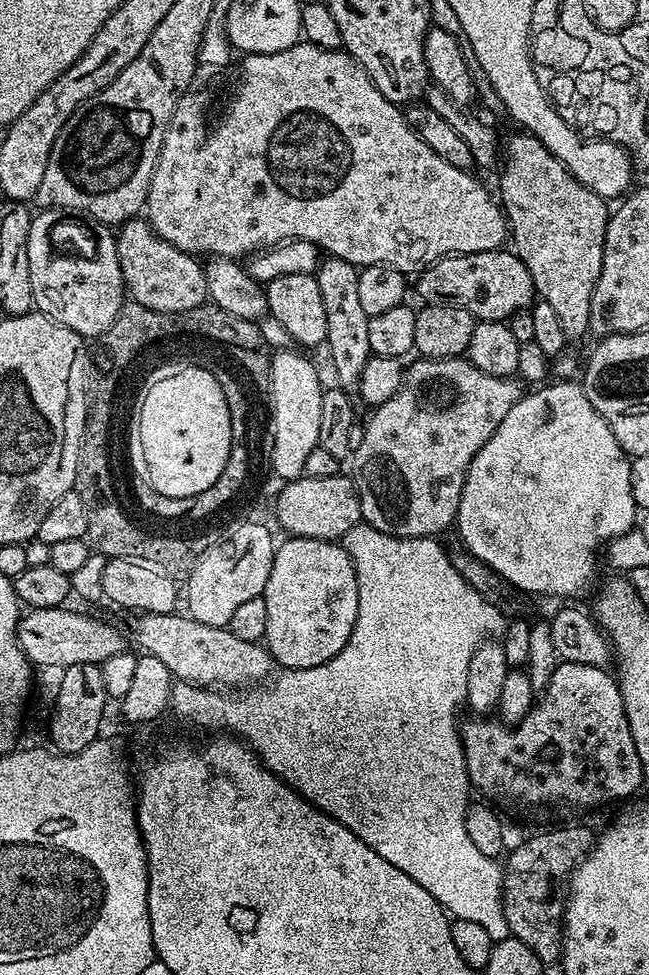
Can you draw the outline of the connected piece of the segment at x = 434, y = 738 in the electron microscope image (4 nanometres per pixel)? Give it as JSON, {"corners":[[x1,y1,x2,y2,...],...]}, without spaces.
{"corners":[[363,522,355,524,349,532,342,538,342,543,346,554,350,554,352,565,356,571,356,581,358,582,358,618,354,622,354,630,350,634,348,644,342,646,342,650,338,650,338,654,334,654,334,658,327,660,322,666,310,666,309,668,294,668,291,670,281,671,275,677,276,688,268,689,268,686,252,686,247,689,243,694,237,694,232,690,209,690,206,688,197,688,195,684,181,684,177,683,172,690,172,702,170,705,171,715,176,715,178,719,185,720,188,724,193,724,196,728,216,728,212,730,223,730,228,734,235,734,237,737,243,739,244,743,252,749,260,758,260,763,265,768,270,769,279,780,287,782,288,786,299,792,304,799,313,804,314,807,320,808,326,815,332,816,338,822,342,822,342,826,346,826,354,834,358,834,358,838,362,838,362,842,366,842,366,846,370,846,370,850,374,850,374,854,382,854,382,858,386,858,386,862,390,862,390,866,398,866,398,870,402,870,402,874,410,874,410,878,414,878,414,882,418,882,418,886,422,886,422,890,426,890,426,894,430,894,438,901,443,907,444,911,448,913,449,917,457,920,465,920,466,922,478,922,478,926,482,926,486,930,486,934,490,934,490,938,495,942,497,940,509,939,510,933,506,926,506,914,502,906,502,882,504,881,504,869,499,859,482,854,482,850,477,850,474,847,474,842,470,842,470,838,466,835,466,822,464,815,470,803,470,785,468,782,468,771,466,770,466,758,464,757,464,745,462,743,461,733,458,731,458,724,456,728,456,711,459,710,460,704,465,703,466,700,466,666,470,666,470,654,474,654,474,650,486,638,495,637,497,634,503,633,504,625,506,623,506,616,503,616,490,601,484,600,484,596,476,588,471,588,470,585,464,581,464,576,455,568,454,565,448,561,448,556,444,553,444,548,440,545,439,539,431,536,423,536,422,538,398,538,390,534,382,534,382,530,374,530,374,526,365,524]]}

